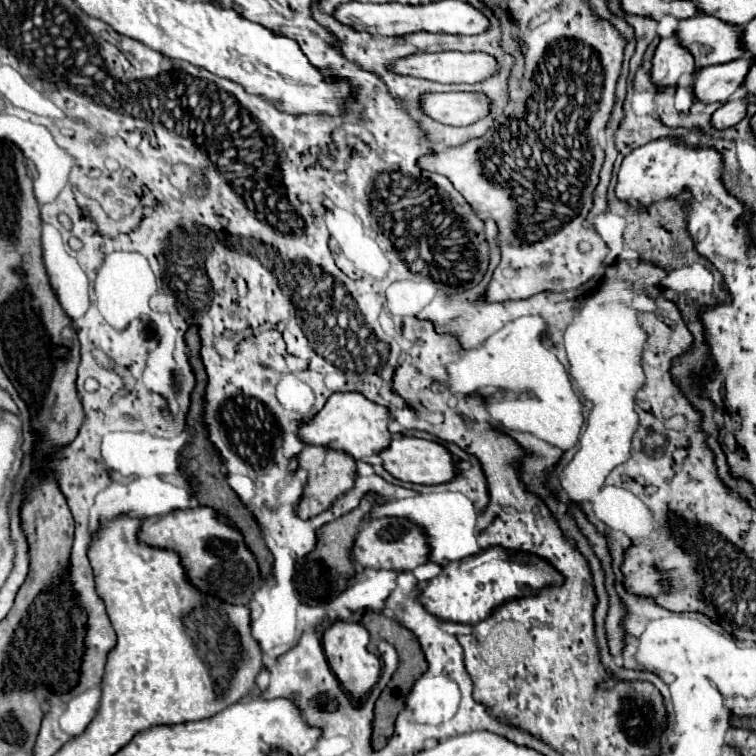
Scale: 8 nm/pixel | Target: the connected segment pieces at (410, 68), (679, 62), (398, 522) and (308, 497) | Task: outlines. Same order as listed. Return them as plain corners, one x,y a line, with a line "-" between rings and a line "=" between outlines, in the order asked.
440,51
440,53
414,53
400,57
390,65
390,71
408,77
420,77
436,83
478,83
498,71
494,57
486,53
460,53
460,51
=
676,37
660,39
650,69
650,81
656,87
674,87
684,73
694,71
694,61
690,61
690,53
682,49
=
400,517
372,519
358,529
352,543
352,561
366,569
390,569
390,571
412,571
414,567
426,563
426,543
424,533
414,523
=
304,447
298,453
298,467
302,467
308,475
306,475
306,485
300,497
300,503
296,507
296,515
300,519
310,519
322,511
326,511
334,499
338,499
340,495
344,495
346,491
352,489
354,485
354,473
356,473
356,461
340,451
334,449
326,449
326,447

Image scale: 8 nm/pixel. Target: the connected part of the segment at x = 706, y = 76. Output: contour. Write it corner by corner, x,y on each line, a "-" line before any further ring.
740,57
726,65
712,65
700,69
692,83
692,95
700,103
714,103
714,101
728,101
734,95
750,69
750,57

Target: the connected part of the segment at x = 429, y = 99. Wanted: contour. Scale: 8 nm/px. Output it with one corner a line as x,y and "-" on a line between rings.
422,93
420,109
444,125
470,125
490,111
482,93

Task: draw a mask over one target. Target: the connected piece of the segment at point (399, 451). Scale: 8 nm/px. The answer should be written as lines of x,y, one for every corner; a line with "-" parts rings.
396,435
396,437
392,437
390,445
380,451
380,457
382,457
382,467
400,481
420,483
420,485
438,485
438,483
446,483
446,481
450,481
450,477
454,477
452,455
436,441

